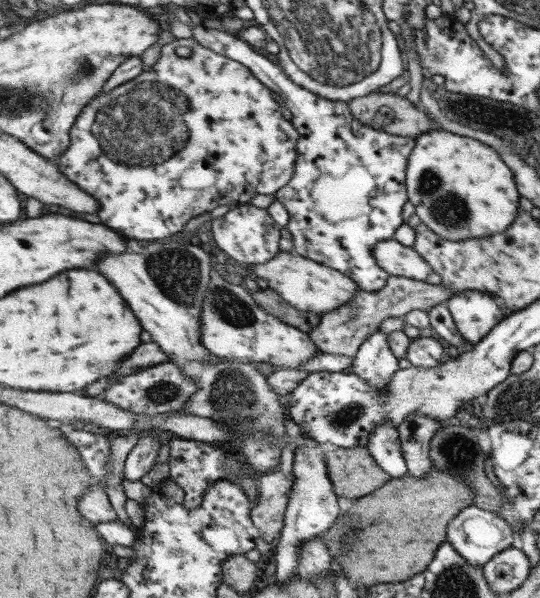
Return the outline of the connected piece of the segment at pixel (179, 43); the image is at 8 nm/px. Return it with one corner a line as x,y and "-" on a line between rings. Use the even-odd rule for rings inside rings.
194,37
176,38
175,41
163,47
161,58
154,67
131,82
114,89
112,93
102,92
87,105
72,131
73,144
71,148
66,153
62,153
62,157
56,163
68,178
102,202
99,215
104,217
106,225
110,225
110,227
114,225
114,229
118,233
124,233
130,239
140,239
142,244
155,240
167,241
172,239
176,233
184,231
188,221
202,215
202,213
214,211
220,205
229,205
233,209
243,204
249,204
258,195
276,196
280,189
284,189
292,181
296,175
301,134
295,127
294,121
289,121
284,117
284,111
285,107
282,108
280,101
276,101
274,91
268,85
264,85
259,77
256,77
253,69
243,65
240,61
221,57
215,51
200,45
-
178,47
189,47
191,49
190,56
178,55

